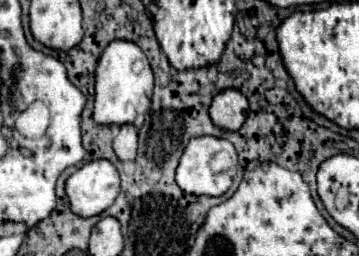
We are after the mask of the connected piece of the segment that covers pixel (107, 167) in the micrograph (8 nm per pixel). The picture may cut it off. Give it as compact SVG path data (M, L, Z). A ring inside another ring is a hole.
M108 159L90 161L68 177L66 193L76 215L100 215L116 201L120 193L118 169Z

